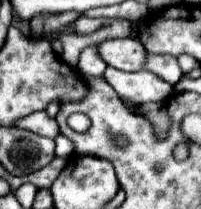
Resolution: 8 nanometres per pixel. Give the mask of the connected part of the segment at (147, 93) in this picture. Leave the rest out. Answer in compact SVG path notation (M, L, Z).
M106 68L104 80L120 94L120 98L132 98L134 104L162 102L168 94L174 92L168 82L146 70L122 72L116 68Z

